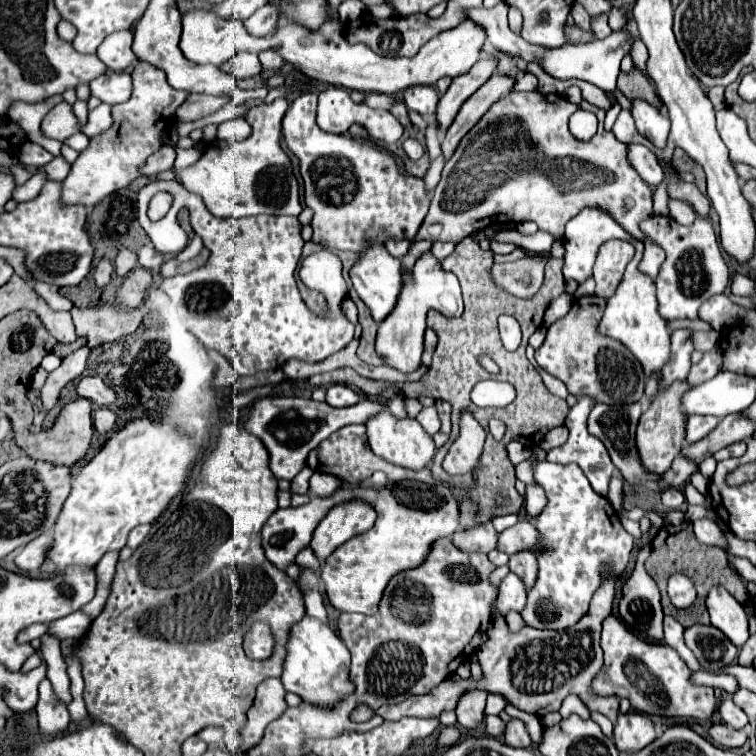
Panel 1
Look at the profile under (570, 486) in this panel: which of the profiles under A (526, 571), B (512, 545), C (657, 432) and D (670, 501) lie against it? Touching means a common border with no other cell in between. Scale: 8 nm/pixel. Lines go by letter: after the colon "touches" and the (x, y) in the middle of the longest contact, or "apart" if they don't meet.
A: touches (537, 570)
B: touches (536, 533)
C: apart
D: apart

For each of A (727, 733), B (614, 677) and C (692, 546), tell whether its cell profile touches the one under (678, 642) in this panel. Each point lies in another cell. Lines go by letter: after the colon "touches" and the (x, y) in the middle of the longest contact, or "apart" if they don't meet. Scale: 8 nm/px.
A: apart
B: touches (679, 656)
C: touches (676, 619)

